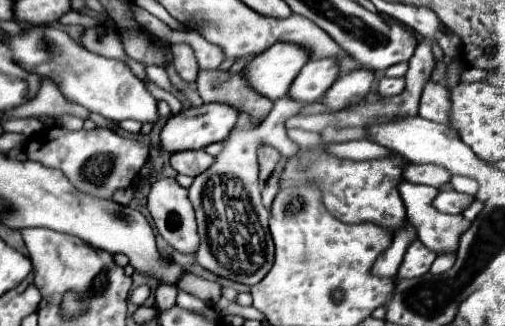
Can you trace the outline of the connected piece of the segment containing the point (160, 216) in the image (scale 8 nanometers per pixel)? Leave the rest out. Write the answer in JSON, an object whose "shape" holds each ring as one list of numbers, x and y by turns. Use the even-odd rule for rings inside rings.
{"shape":[[157,179,151,185,149,197,147,197,147,209,153,217,153,223,159,231,159,235,179,253,197,253,199,247,199,233,197,233,197,221,195,221,195,211,189,201,187,189,183,189,175,179]]}

